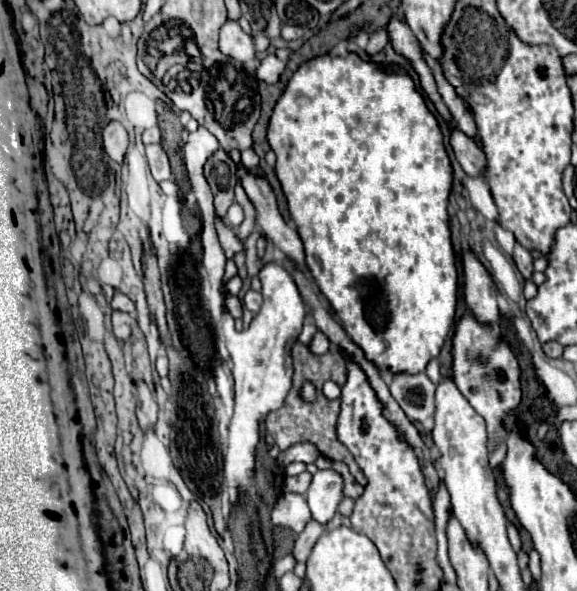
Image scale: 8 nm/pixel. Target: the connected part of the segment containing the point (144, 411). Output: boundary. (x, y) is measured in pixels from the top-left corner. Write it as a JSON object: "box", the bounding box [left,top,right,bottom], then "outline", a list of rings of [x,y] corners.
{"box":[136,383,158,431],"outline":[[[140,383],[138,385],[138,393],[136,393],[136,399],[138,399],[138,407],[136,407],[136,415],[138,415],[138,423],[144,431],[148,429],[154,429],[156,421],[158,421],[158,407],[156,407],[156,401],[150,393],[150,389]]]}

